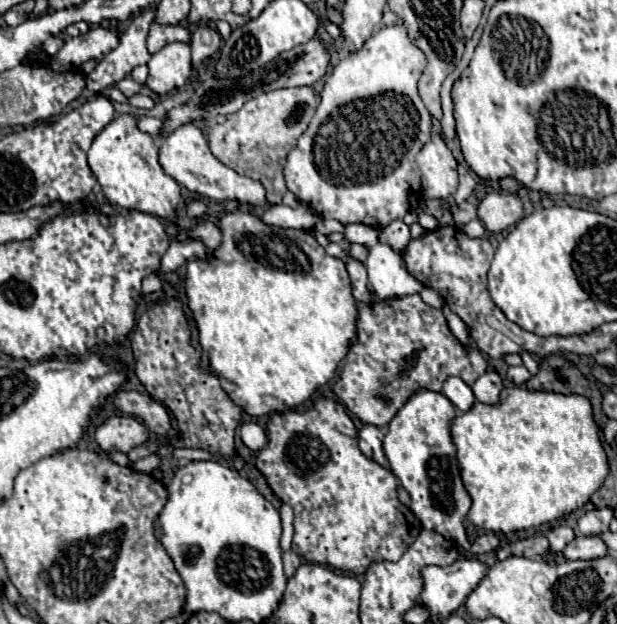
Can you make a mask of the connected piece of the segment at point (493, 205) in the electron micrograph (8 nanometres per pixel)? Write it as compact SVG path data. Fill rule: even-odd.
M488 193L484 199L478 201L476 209L478 221L492 233L500 233L524 217L522 201L504 193Z

